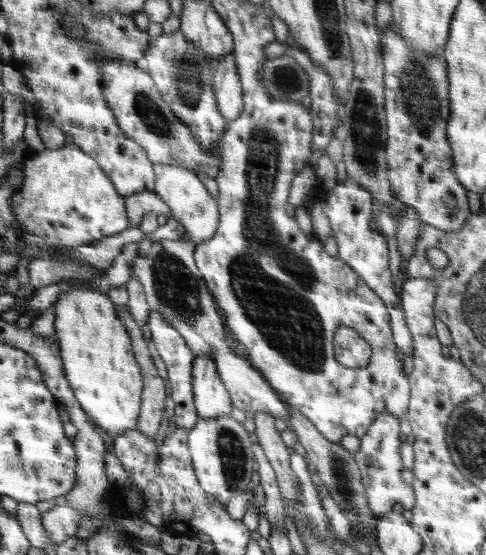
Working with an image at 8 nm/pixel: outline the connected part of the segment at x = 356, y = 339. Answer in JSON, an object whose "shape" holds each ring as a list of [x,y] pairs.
{"shape":[[[350,327],[336,330],[333,349],[336,359],[347,368],[366,368],[369,364],[371,347]]]}

